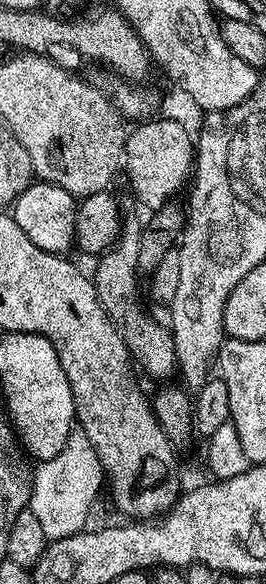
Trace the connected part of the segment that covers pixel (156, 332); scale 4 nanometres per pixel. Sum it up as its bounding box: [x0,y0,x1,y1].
[93,227,179,382]

